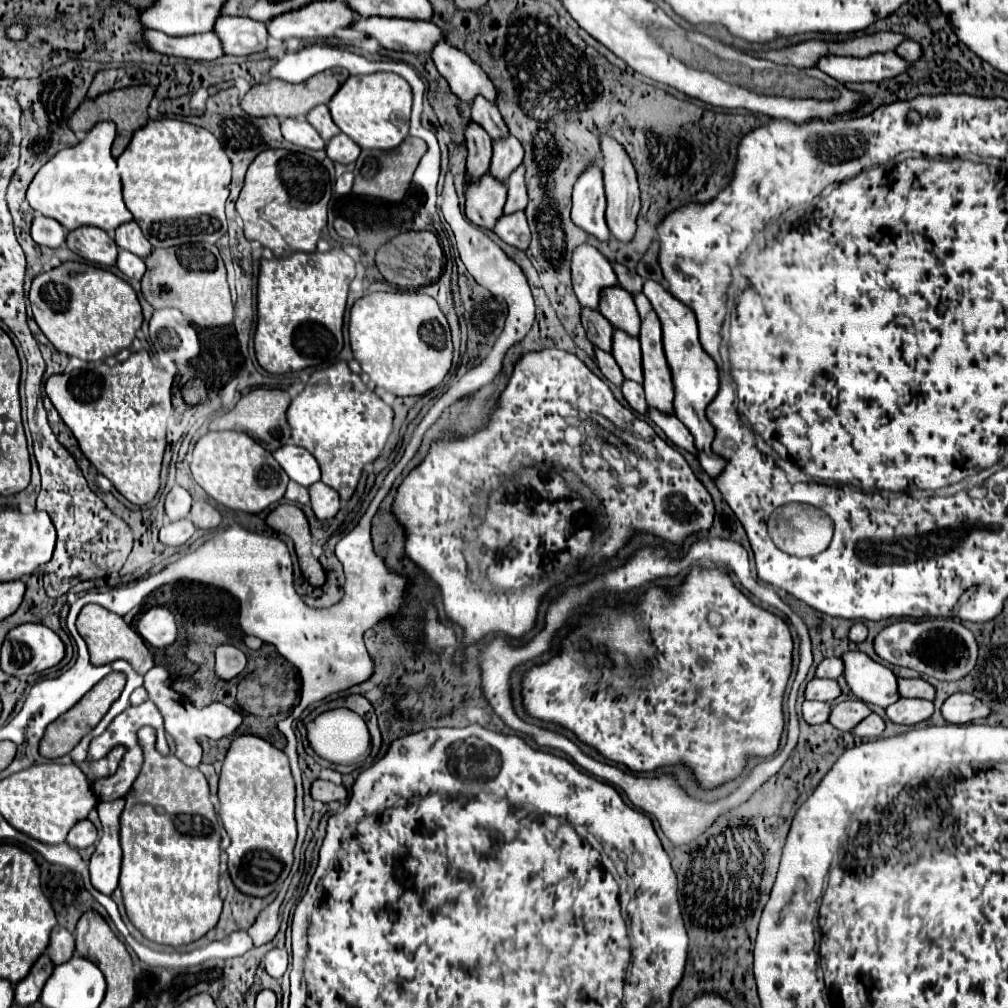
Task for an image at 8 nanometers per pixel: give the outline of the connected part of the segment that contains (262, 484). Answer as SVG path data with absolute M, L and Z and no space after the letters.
M244 432L204 434L194 446L190 470L194 480L218 504L224 504L230 510L242 510L250 514L262 512L270 504L282 500L290 482L288 474L280 468L274 456Z

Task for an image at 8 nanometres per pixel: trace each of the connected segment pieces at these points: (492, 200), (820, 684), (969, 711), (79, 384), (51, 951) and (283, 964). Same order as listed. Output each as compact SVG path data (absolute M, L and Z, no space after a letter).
M484 174L476 184L466 186L466 216L472 224L492 230L502 216L504 200L506 186L490 174Z
M814 678L806 686L806 700L822 700L822 702L832 702L840 696L840 686L836 680L822 680Z
M952 694L944 704L942 704L942 716L950 724L966 724L972 720L982 720L992 712L988 704L978 700L972 694Z
M144 350L130 354L126 362L114 366L94 364L94 368L72 370L46 380L46 394L52 400L58 398L54 406L64 424L72 430L82 452L96 470L136 506L154 500L160 488L160 464L166 450L166 420L172 414L170 390L172 374L156 368L150 354Z
M56 926L56 928L52 930L50 946L48 946L46 954L50 956L50 960L52 960L54 964L68 962L68 960L76 954L76 942L74 942L74 936L72 936L66 928Z
M272 948L266 958L264 958L264 964L266 964L266 972L272 978L282 978L282 974L286 972L286 968L289 965L289 956L286 954L286 950L278 950L278 948Z

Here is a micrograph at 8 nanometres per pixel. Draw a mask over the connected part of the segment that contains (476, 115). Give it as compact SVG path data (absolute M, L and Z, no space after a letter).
M476 96L476 100L472 102L472 120L480 124L488 132L488 136L492 136L492 140L500 140L510 134L496 104L488 102L482 96Z

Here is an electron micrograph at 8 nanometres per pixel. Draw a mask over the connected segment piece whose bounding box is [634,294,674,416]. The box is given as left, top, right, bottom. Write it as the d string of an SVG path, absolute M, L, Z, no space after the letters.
M634 294L636 308L642 318L640 344L642 344L642 362L644 362L644 390L650 408L656 408L664 414L674 414L672 410L672 374L668 362L664 360L662 348L662 330L660 320L644 294Z

